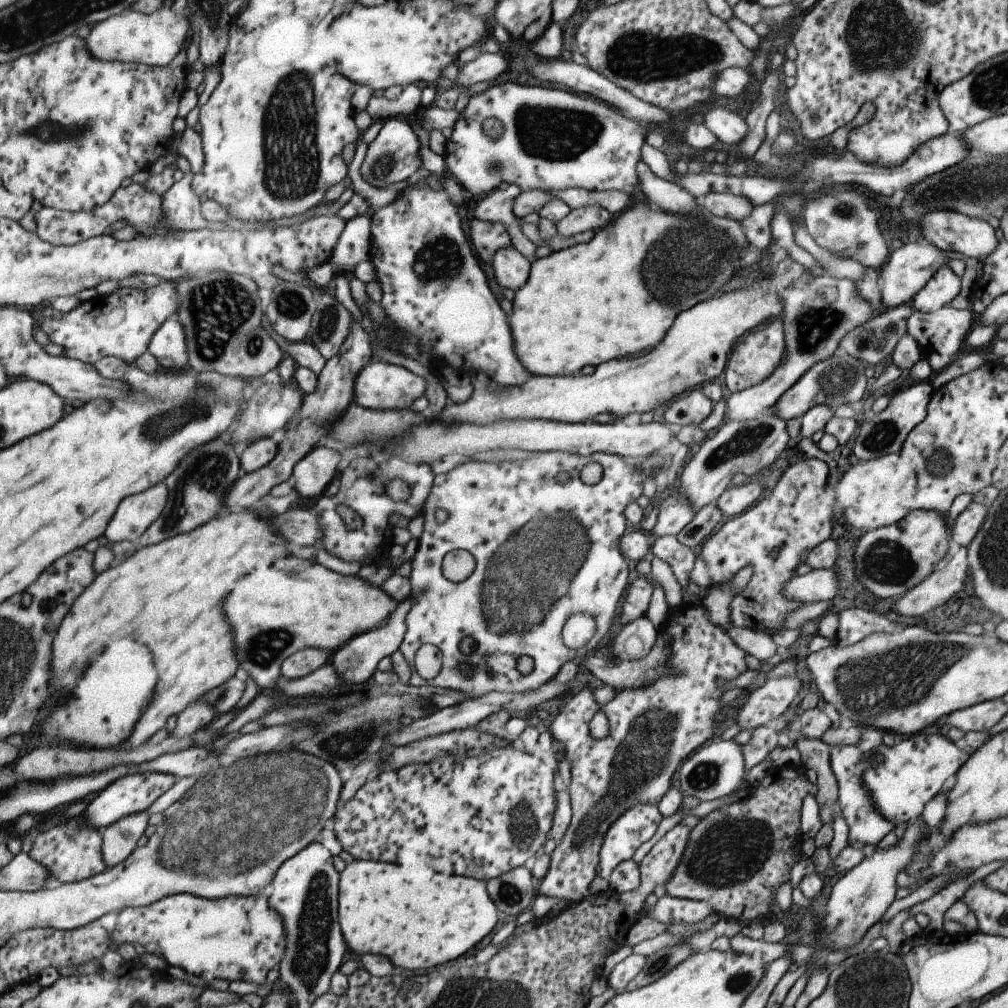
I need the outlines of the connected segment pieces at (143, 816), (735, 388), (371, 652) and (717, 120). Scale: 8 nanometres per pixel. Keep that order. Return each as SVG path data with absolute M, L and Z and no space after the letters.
M141 811L124 816L111 826L102 828L104 859L108 868L117 866L134 853L141 836L149 826L149 818L151 818L150 812Z
M781 311L773 316L767 324L753 328L751 332L744 334L733 346L726 359L726 377L723 382L726 389L736 393L766 379L778 365L784 347L784 332L781 322Z
M413 596L406 598L385 625L352 638L347 644L334 652L330 662L335 667L341 680L347 682L348 687L367 682L371 676L374 676L383 658L391 657L400 650L407 632L406 618L415 602L416 598Z
M713 108L703 115L703 128L725 144L737 144L747 134L747 124L739 114L727 108Z

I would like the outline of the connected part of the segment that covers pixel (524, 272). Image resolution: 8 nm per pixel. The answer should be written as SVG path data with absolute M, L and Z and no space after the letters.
M513 247L500 249L493 257L491 268L496 284L516 291L527 282L530 260L521 256Z

